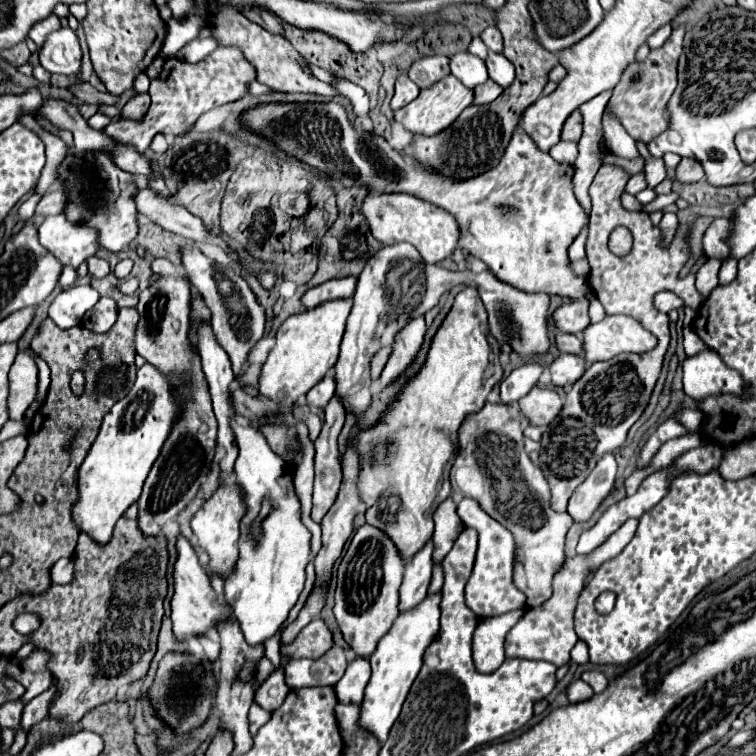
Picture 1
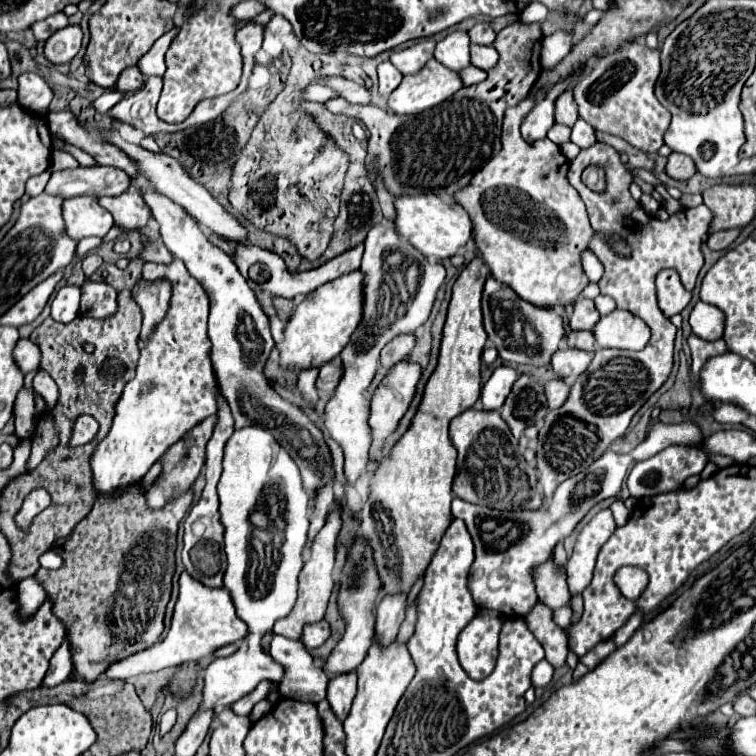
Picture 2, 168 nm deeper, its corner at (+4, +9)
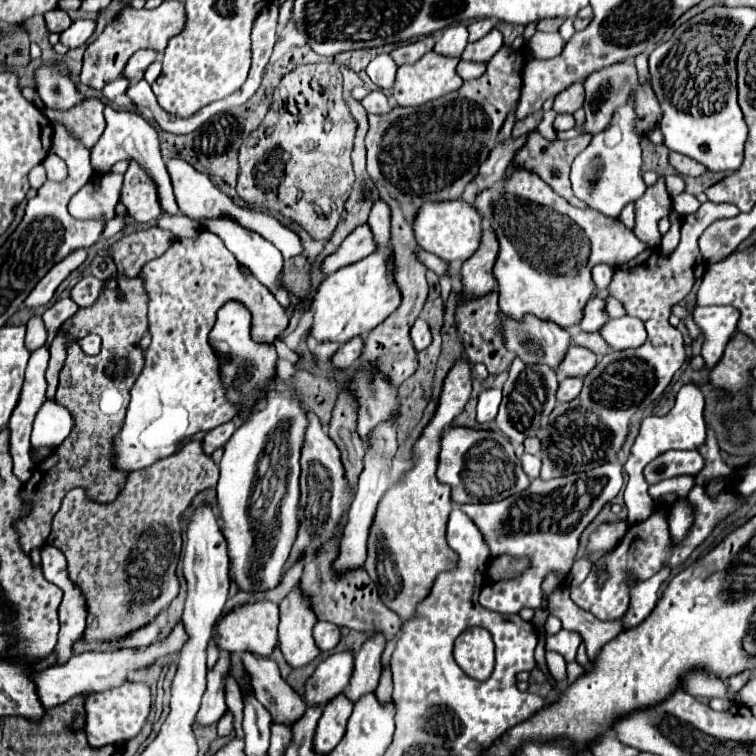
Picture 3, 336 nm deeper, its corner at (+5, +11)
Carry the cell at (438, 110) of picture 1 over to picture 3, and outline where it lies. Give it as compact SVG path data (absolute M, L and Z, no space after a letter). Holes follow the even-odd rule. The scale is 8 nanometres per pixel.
M435 51L423 55L413 65L403 65L397 69L397 81L393 87L393 97L401 107L423 105L431 99L439 99L463 83L455 73L459 61L455 57L443 57Z

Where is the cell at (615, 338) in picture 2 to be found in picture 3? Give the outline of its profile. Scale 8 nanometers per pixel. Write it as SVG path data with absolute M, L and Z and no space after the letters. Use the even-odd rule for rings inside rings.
M619 317L619 319L609 319L601 327L601 337L607 341L607 345L615 351L629 349L629 347L641 347L647 339L647 331L641 319L633 317Z

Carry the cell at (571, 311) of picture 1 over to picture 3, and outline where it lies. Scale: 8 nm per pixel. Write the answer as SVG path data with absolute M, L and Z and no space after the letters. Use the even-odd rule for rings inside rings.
M591 297L591 301L583 309L583 317L579 321L581 331L599 331L607 323L609 315L605 313L605 301L599 297Z

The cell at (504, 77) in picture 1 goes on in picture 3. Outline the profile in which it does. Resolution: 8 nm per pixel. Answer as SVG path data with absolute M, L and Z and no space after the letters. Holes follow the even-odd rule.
M493 29L487 37L475 43L469 43L467 49L463 51L463 59L473 61L473 63L487 63L499 51L501 45L503 45L503 37L497 29Z

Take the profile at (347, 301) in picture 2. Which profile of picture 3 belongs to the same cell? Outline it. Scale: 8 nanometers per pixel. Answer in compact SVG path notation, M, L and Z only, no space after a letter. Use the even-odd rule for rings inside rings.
M375 251L365 259L327 275L319 285L315 297L311 299L313 325L309 329L309 335L315 335L319 343L335 341L343 345L345 341L375 329L389 313L393 313L401 303L401 293L391 281L387 281L387 257L389 253Z

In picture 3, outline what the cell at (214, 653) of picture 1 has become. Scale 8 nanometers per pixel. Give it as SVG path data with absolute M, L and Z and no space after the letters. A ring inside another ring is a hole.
M241 653L245 669L253 675L253 689L261 705L271 713L273 721L295 721L307 709L303 695L299 695L287 681L281 677L279 667L271 659L255 657L253 653ZM281 677L281 679L279 679ZM277 683L281 687L277 689Z

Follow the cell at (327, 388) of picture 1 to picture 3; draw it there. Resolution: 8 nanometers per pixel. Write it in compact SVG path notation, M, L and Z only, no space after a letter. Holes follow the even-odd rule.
M355 337L351 341L347 341L345 345L339 347L339 351L331 357L331 367L337 369L337 371L345 371L349 367L353 367L359 359L363 351L363 339L361 337Z

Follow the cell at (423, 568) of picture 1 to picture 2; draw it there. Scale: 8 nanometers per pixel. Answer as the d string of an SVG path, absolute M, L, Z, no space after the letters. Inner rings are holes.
M384 595L376 607L376 625L374 625L374 641L376 643L392 643L398 635L398 627L404 621L404 603L406 595Z

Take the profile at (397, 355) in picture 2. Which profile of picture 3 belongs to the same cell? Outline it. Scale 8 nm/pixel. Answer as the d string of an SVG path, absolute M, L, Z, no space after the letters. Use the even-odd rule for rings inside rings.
M417 319L415 325L411 327L411 341L413 341L415 351L423 351L429 347L431 333L429 333L429 325L423 319Z

